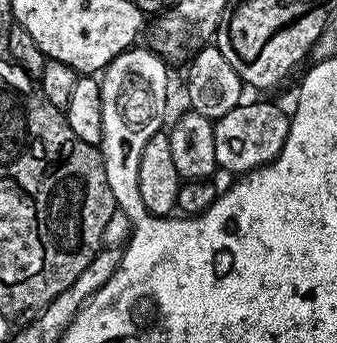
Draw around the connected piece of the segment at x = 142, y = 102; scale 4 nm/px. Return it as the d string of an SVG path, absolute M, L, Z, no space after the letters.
M149 48L138 49L125 50L111 60L100 74L104 116L100 146L106 152L117 146L130 146L130 194L134 196L140 192L140 156L144 153L144 144L148 144L148 140L152 140L152 136L163 129L166 93L170 90L170 78L166 75L167 63L162 55Z

